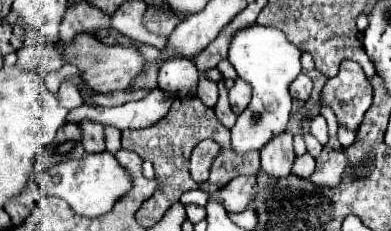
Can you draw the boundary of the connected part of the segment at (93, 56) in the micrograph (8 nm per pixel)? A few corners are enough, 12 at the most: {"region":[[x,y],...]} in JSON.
{"region":[[93,35],[65,45],[69,63],[103,93],[129,87],[147,63],[135,43]]}

